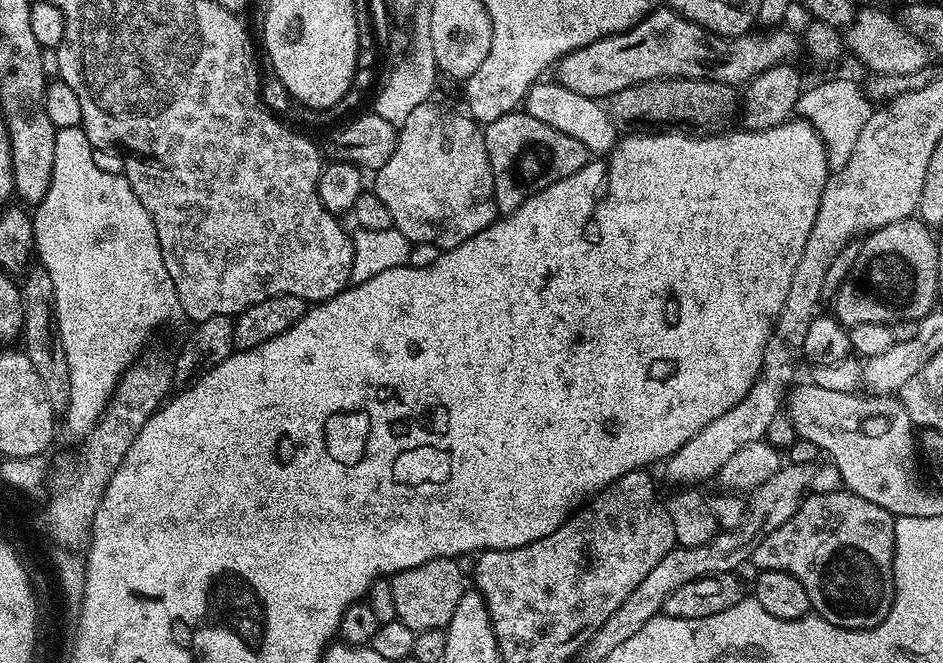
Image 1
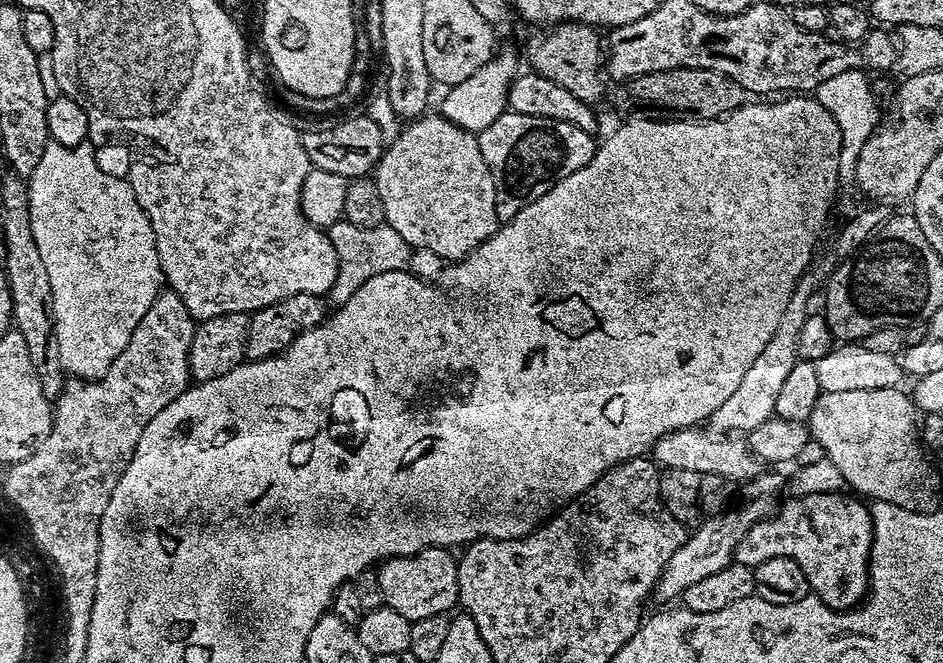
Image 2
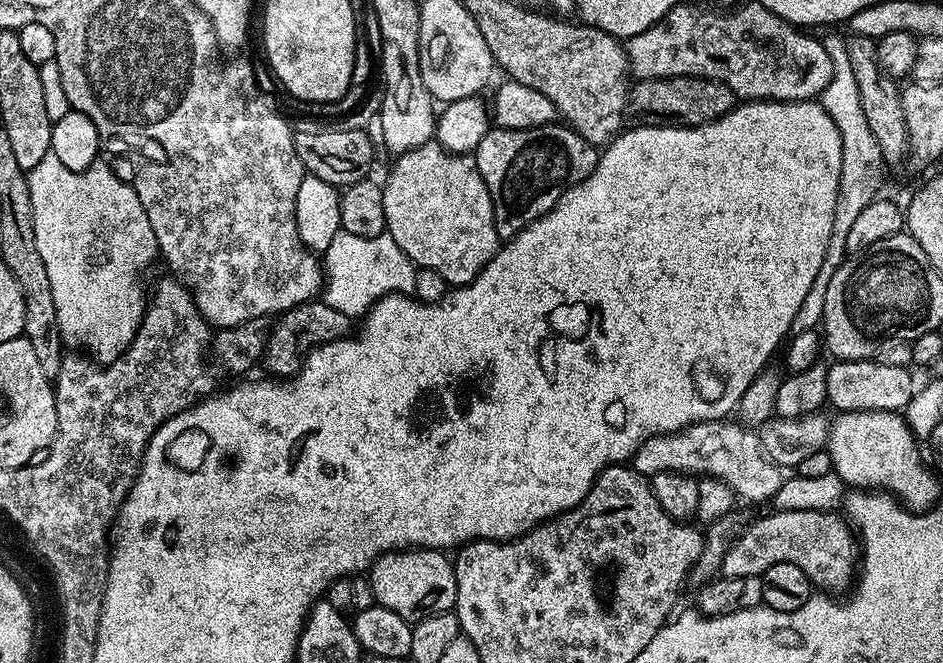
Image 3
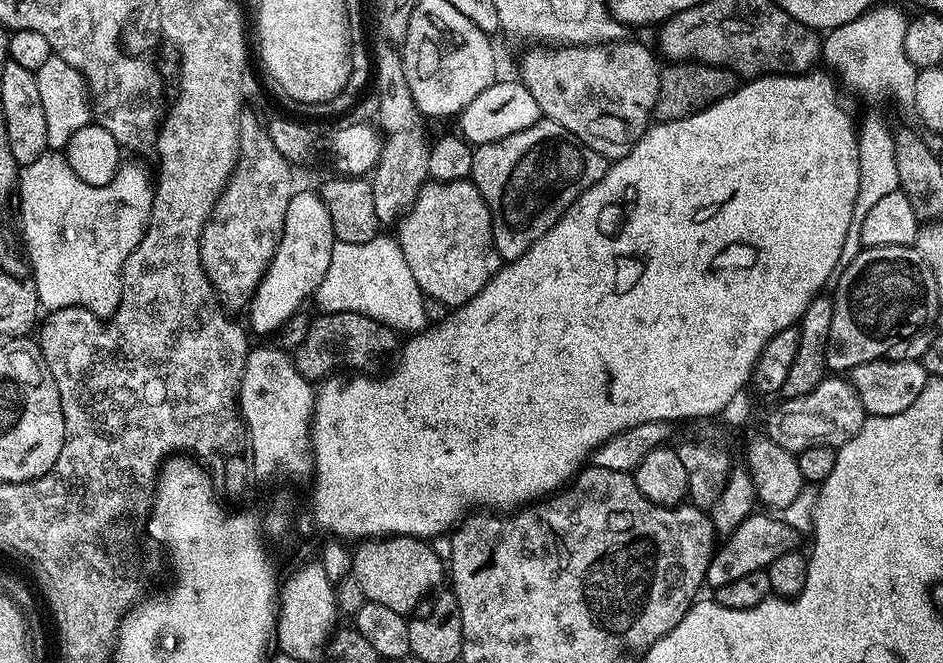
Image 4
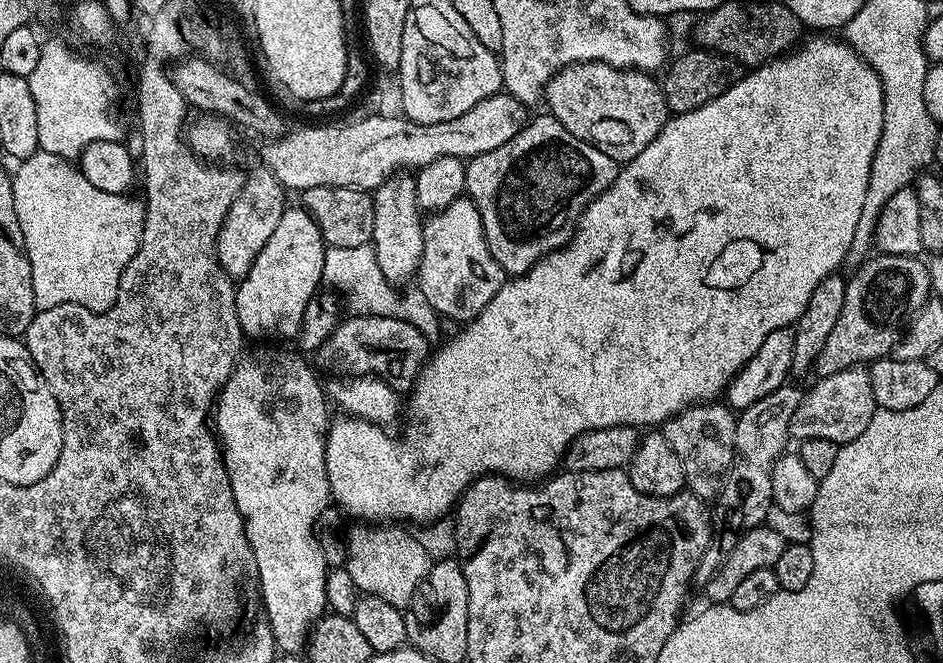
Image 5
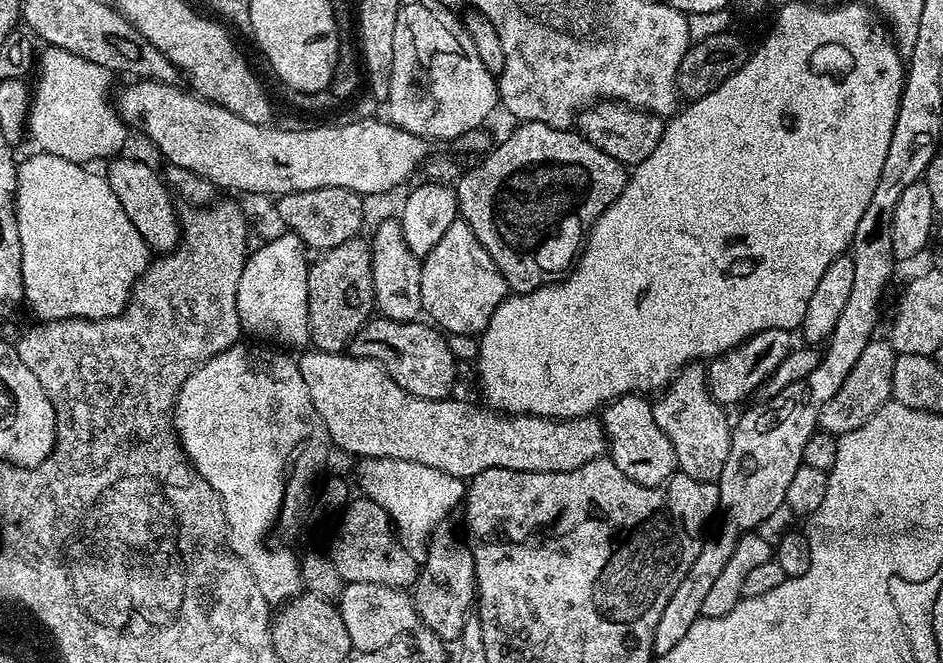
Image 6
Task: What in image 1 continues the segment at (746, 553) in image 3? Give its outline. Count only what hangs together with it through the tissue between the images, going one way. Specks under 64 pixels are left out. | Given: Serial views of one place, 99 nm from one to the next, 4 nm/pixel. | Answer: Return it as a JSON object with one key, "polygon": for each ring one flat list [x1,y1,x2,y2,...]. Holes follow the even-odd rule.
{"polygon":[[847,490,813,491,805,495,795,514,786,518,778,530,759,537,758,543,751,549,750,560,762,572,782,570,786,574,794,574,794,578,798,578,806,589,812,612,826,622,843,628,873,628,882,623,886,614,890,614,892,605,893,523,892,513,882,510,882,506,874,506,874,502,866,502,866,498,858,494]]}

